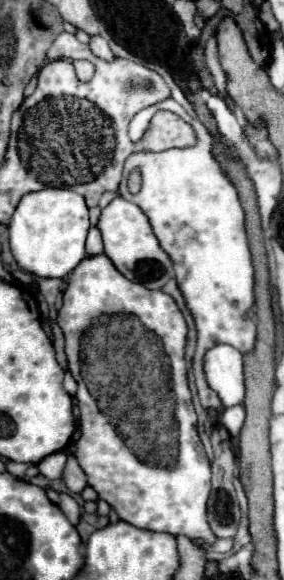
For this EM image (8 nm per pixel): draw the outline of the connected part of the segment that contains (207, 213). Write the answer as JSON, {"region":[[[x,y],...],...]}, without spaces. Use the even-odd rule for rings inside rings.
{"region":[[[173,98],[157,102],[133,116],[129,124],[131,142],[143,138],[149,120],[159,110],[171,110],[189,122],[197,132],[197,144],[193,148],[131,154],[125,160],[119,196],[137,204],[147,214],[161,248],[173,262],[177,286],[197,328],[193,374],[199,400],[205,410],[219,410],[215,394],[207,386],[203,374],[205,352],[215,344],[231,344],[241,354],[249,354],[255,348],[257,336],[255,322],[247,318],[247,310],[253,306],[253,260],[245,234],[245,212],[241,208],[237,188],[213,156],[213,138],[209,130],[197,118],[191,118]],[[133,168],[139,168],[143,176],[143,184],[137,194],[131,194],[127,188],[127,176]]]}

